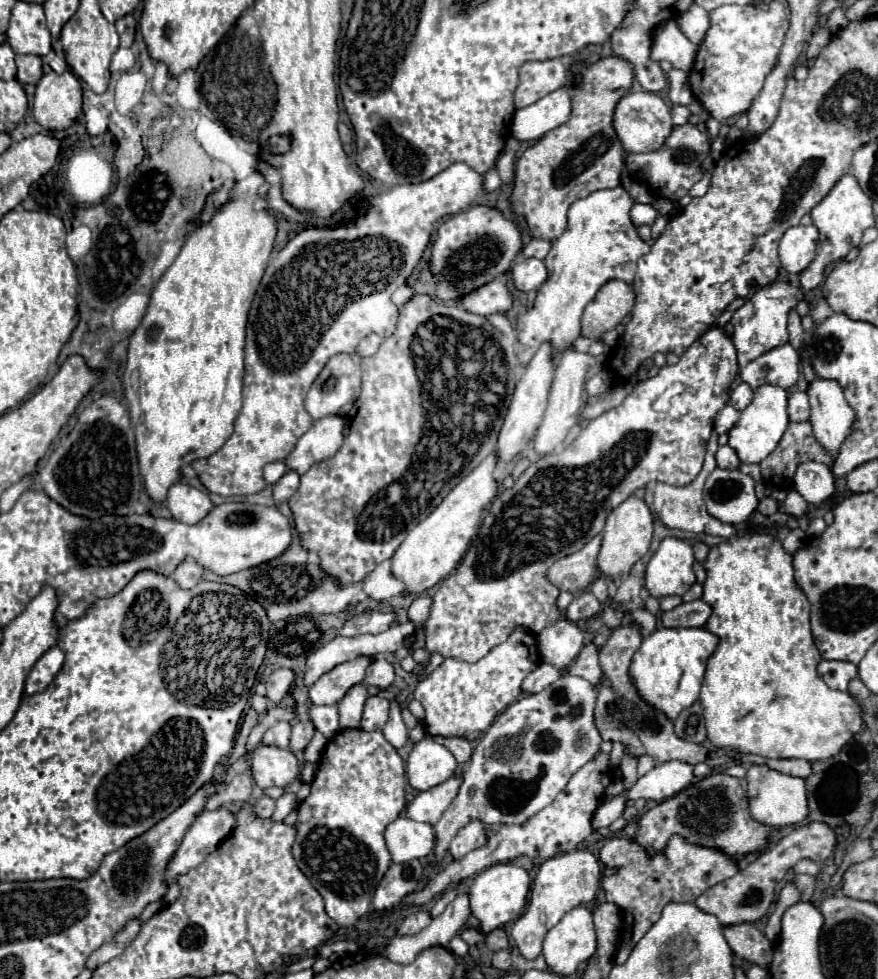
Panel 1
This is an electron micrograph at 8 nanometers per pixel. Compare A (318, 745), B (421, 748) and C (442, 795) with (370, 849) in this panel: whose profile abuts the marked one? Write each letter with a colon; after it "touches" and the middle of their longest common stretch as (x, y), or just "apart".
A: touches (324, 751)
B: touches (406, 775)
C: touches (405, 807)

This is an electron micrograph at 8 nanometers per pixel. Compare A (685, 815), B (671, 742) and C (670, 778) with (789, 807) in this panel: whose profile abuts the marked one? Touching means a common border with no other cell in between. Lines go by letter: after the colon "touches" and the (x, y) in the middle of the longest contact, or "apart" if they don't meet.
A: touches (749, 810)
B: apart
C: apart

